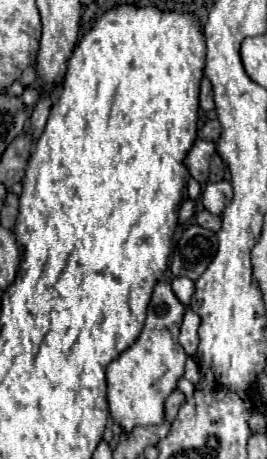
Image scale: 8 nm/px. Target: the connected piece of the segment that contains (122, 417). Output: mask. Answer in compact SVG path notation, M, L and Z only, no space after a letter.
M158 282L148 304L146 322L138 340L124 350L106 370L110 416L120 424L124 434L136 426L154 426L164 422L164 402L176 390L178 380L184 376L186 352L178 342L184 306L176 300L168 282Z

